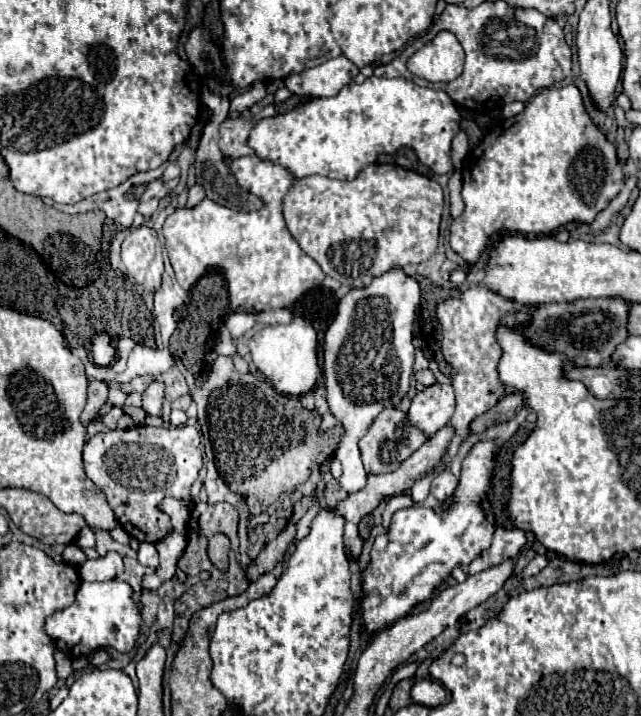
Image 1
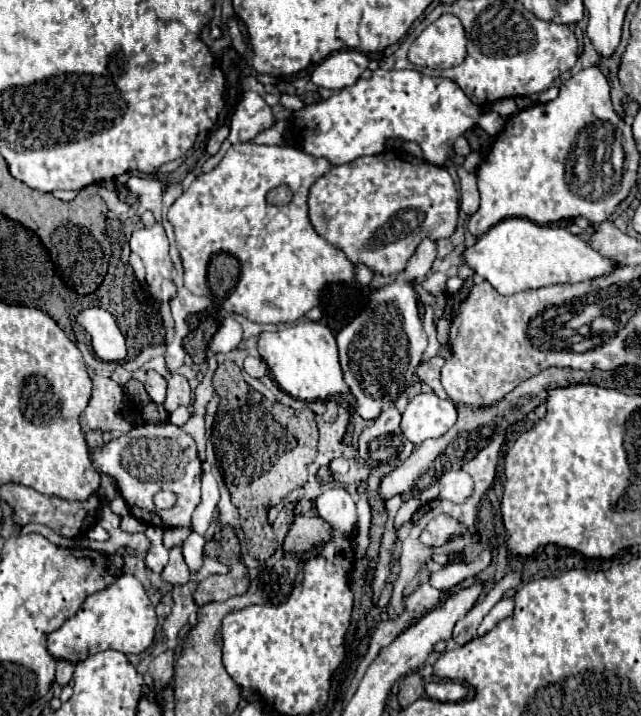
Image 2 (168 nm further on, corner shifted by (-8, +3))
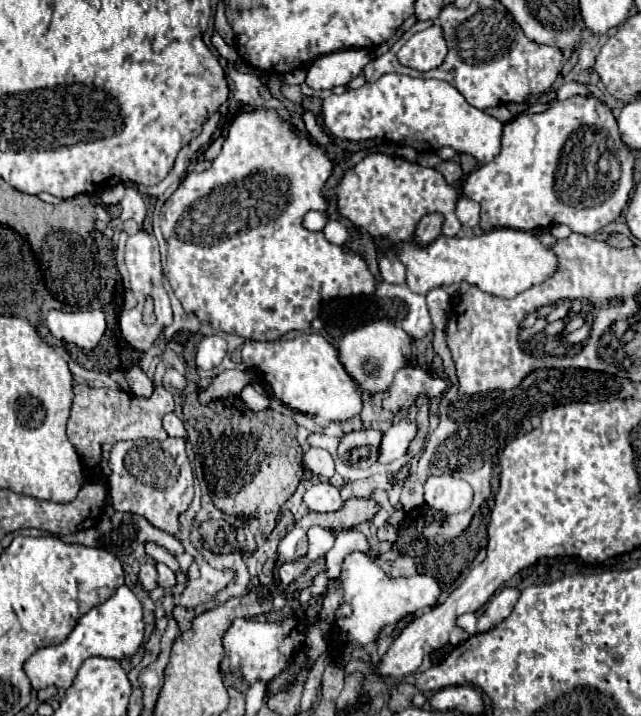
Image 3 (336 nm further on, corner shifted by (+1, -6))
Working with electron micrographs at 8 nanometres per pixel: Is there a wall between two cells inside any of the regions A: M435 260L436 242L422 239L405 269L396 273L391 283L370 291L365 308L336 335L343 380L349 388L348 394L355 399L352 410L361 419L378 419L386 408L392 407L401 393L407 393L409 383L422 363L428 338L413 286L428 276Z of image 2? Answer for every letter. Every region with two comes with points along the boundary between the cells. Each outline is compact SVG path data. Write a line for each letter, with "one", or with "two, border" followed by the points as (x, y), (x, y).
A: one

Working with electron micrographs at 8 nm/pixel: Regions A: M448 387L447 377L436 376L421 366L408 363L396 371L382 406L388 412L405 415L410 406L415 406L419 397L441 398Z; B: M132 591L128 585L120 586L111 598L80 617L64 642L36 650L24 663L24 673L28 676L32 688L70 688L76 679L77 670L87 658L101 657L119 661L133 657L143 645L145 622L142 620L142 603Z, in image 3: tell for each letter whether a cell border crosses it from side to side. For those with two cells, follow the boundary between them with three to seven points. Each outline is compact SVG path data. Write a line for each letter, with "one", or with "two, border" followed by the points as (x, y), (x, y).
A: one
B: one

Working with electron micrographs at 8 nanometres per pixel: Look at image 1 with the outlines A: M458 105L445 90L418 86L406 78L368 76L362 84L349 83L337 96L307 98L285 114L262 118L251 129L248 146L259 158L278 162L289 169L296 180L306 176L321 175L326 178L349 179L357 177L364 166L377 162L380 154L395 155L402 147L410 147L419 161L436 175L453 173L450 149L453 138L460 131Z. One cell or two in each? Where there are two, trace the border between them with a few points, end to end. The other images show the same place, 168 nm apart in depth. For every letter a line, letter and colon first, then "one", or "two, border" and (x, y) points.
A: one

